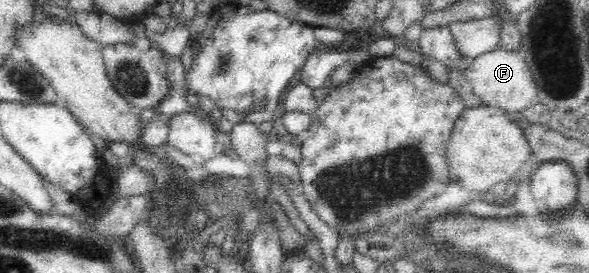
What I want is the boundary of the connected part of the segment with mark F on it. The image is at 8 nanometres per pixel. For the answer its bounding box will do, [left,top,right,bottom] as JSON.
[465,47,538,113]

